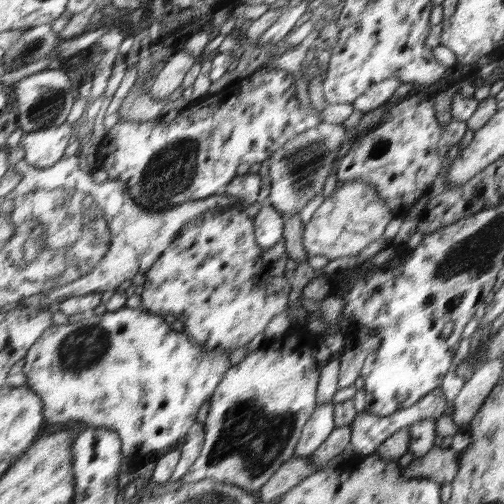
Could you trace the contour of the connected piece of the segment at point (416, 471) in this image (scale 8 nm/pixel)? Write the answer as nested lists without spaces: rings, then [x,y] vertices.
[[[435,446],[424,456],[416,457],[402,470],[402,476],[429,478],[442,484],[450,484],[459,467],[461,453],[442,446]]]

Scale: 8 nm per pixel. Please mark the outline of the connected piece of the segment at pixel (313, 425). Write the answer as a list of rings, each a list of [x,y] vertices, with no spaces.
[[[320,402],[320,406],[316,406],[314,414],[310,416],[302,429],[292,458],[312,454],[330,436],[330,433],[336,428],[334,406],[334,402],[324,404]]]

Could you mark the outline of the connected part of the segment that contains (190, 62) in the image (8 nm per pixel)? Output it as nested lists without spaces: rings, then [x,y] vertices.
[[[175,51],[157,72],[153,85],[148,90],[149,95],[154,99],[164,99],[168,94],[172,94],[181,86],[187,70],[192,68],[199,59],[200,57],[188,51]]]

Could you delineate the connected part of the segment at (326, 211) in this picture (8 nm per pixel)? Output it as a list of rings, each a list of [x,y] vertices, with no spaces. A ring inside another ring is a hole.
[[[362,180],[346,181],[333,190],[303,228],[306,255],[324,255],[328,260],[358,255],[380,237],[393,219],[392,210],[381,200],[378,190]]]

